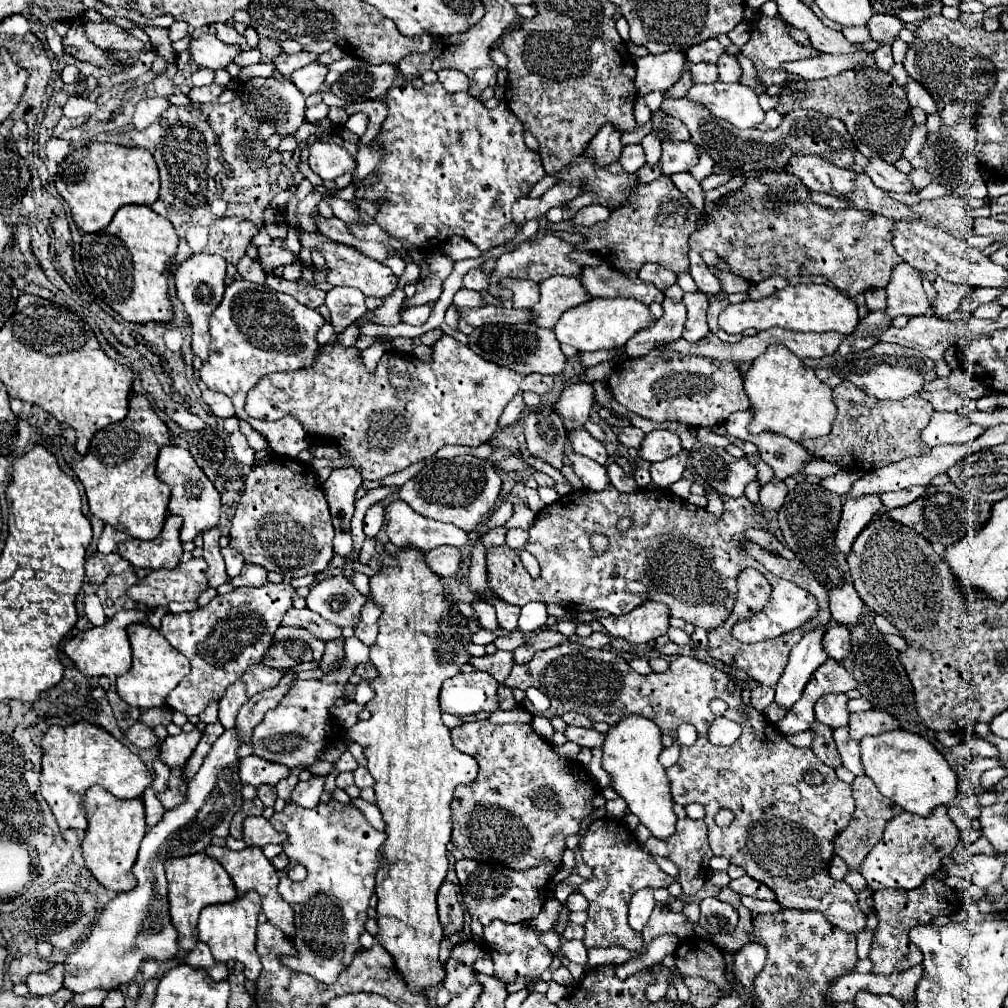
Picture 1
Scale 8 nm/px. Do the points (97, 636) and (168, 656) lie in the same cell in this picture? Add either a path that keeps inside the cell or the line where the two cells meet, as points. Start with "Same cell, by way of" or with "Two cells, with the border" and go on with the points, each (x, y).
Two cells, with the border (114, 680), (120, 677), (120, 675), (127, 673), (132, 664), (132, 650), (126, 631), (128, 625), (146, 621)

